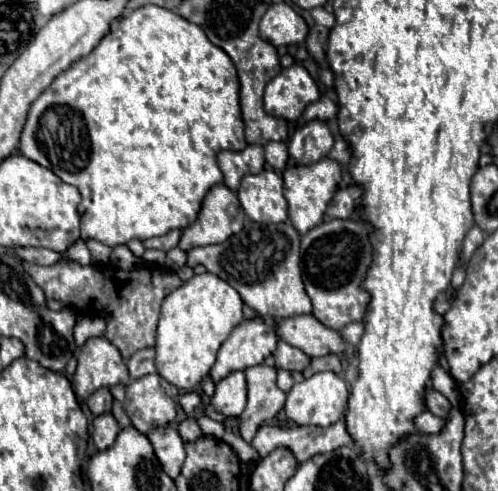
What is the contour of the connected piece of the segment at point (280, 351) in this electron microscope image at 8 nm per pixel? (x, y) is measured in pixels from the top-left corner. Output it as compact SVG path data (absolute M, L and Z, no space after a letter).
M279 341L275 351L275 367L277 369L289 369L289 371L303 371L311 363L311 357L299 351L297 347L291 347L285 341Z

